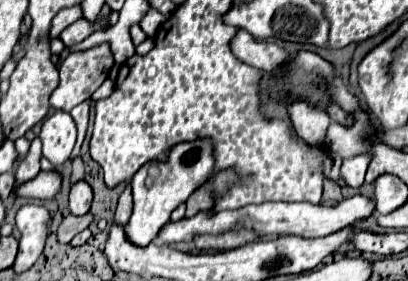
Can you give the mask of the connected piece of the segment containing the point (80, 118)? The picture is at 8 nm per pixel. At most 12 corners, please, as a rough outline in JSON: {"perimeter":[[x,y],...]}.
{"perimeter":[[89,98],[71,110],[77,140],[70,159],[80,155],[89,124]]}

